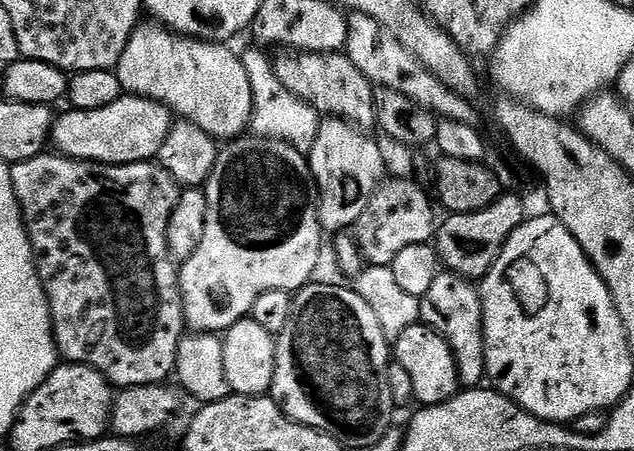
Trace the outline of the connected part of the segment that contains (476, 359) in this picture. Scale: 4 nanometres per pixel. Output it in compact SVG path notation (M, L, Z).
M441 270L430 290L420 297L420 323L444 337L456 359L456 370L465 389L479 388L485 383L488 363L484 353L484 302L473 281Z

